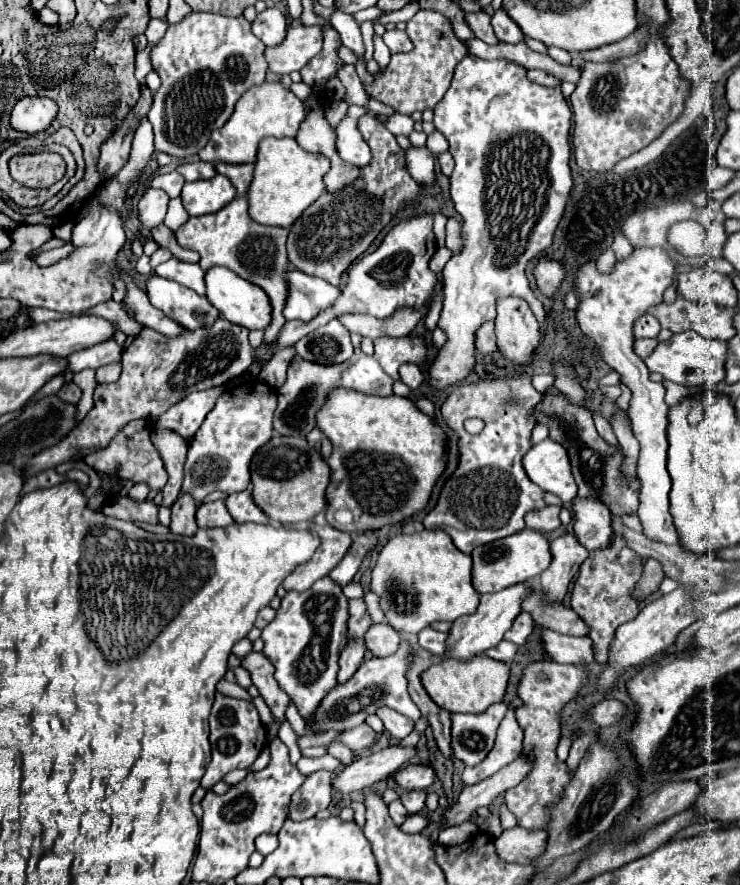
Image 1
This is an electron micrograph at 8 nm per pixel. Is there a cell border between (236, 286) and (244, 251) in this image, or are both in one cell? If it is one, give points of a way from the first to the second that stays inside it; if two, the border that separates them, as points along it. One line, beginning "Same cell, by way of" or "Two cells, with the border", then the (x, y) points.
Two cells, with the border (205, 272), (216, 265), (227, 267), (236, 275), (242, 277), (242, 279), (247, 279), (250, 283), (261, 287), (263, 292), (268, 295), (271, 306)

